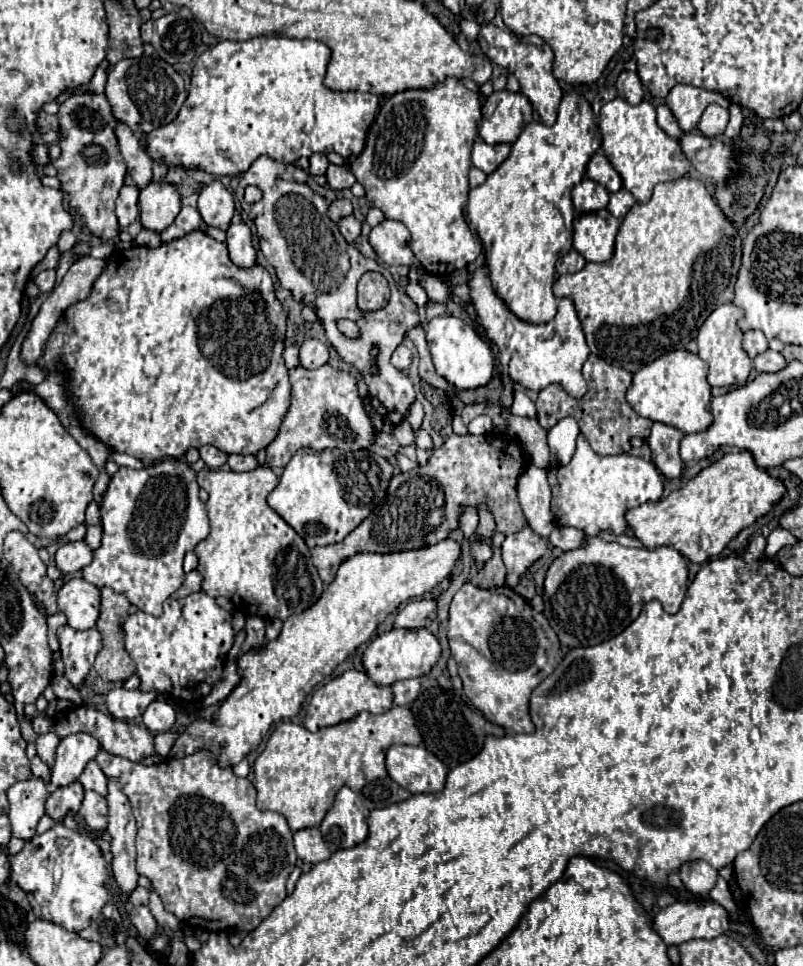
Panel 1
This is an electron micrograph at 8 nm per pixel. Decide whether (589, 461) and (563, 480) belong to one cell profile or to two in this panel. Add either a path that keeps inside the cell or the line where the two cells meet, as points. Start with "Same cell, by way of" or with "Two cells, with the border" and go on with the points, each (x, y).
Same cell, by way of (567, 481)

